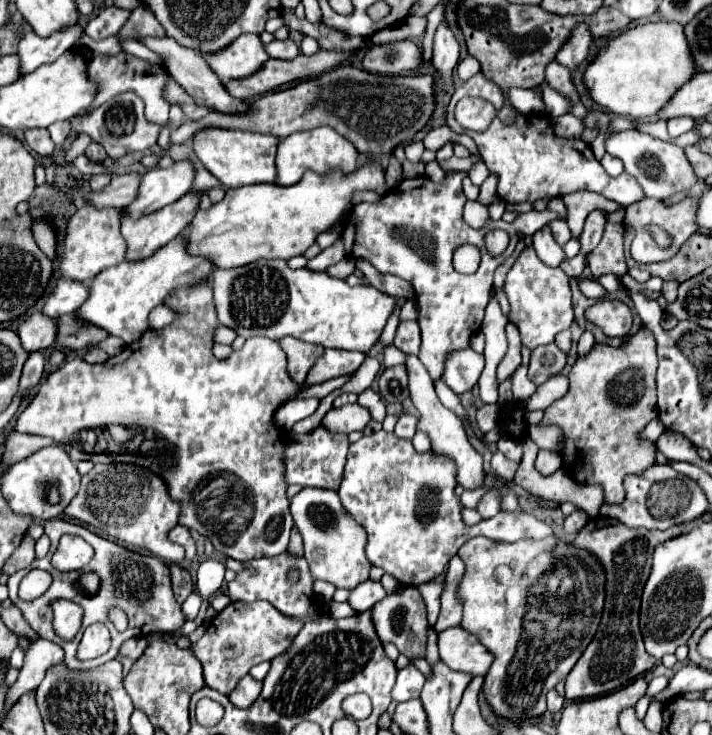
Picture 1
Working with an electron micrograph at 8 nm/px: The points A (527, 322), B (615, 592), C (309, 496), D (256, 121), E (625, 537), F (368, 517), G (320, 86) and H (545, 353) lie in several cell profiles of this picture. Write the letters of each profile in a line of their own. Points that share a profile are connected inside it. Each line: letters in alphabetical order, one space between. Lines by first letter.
A
B E
C
D G
F
H

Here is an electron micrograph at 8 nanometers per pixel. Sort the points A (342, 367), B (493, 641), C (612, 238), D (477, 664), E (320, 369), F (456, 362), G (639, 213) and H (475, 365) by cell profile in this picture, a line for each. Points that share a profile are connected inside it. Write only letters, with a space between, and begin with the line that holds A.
A E
B
C
D
F H
G

